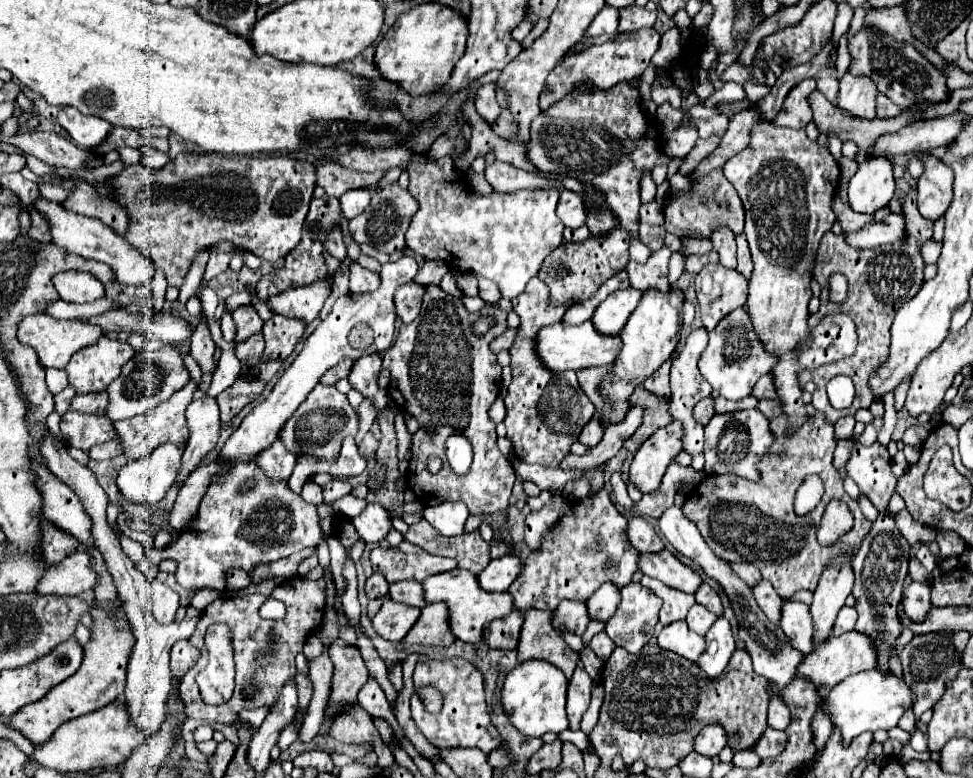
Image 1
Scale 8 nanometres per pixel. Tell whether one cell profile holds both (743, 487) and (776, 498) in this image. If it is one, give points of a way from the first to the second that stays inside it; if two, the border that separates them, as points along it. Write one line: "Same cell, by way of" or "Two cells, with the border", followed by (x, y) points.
Same cell, by way of (757, 494)

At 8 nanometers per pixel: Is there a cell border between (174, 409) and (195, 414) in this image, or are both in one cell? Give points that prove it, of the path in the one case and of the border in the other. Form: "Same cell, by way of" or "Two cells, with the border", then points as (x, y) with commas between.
Two cells, with the border (185, 447), (189, 438), (189, 428), (186, 422), (185, 413), (187, 407), (193, 401), (193, 399)

